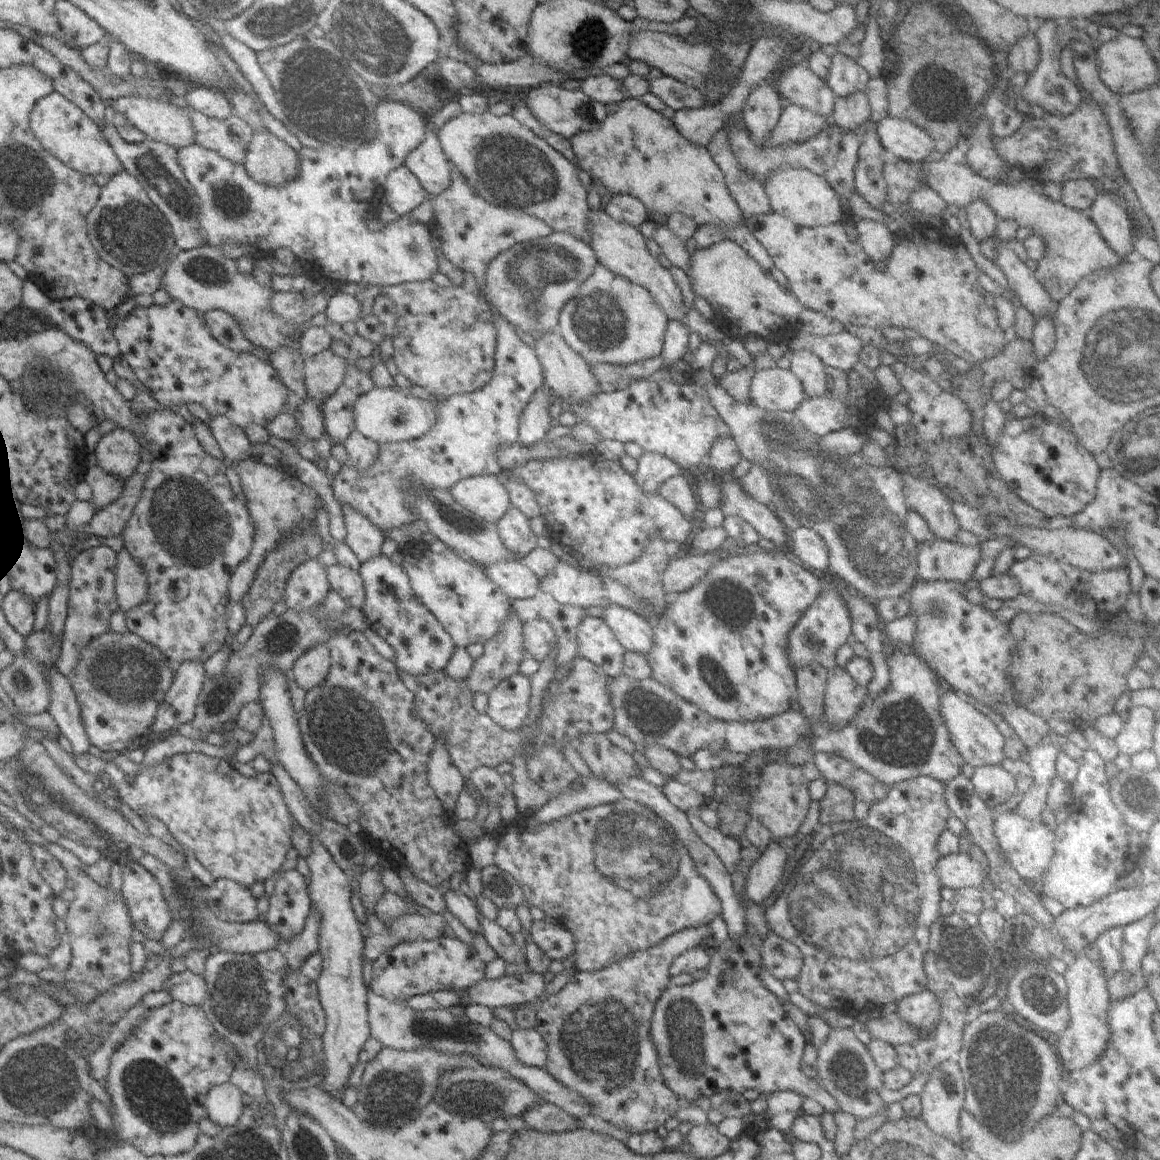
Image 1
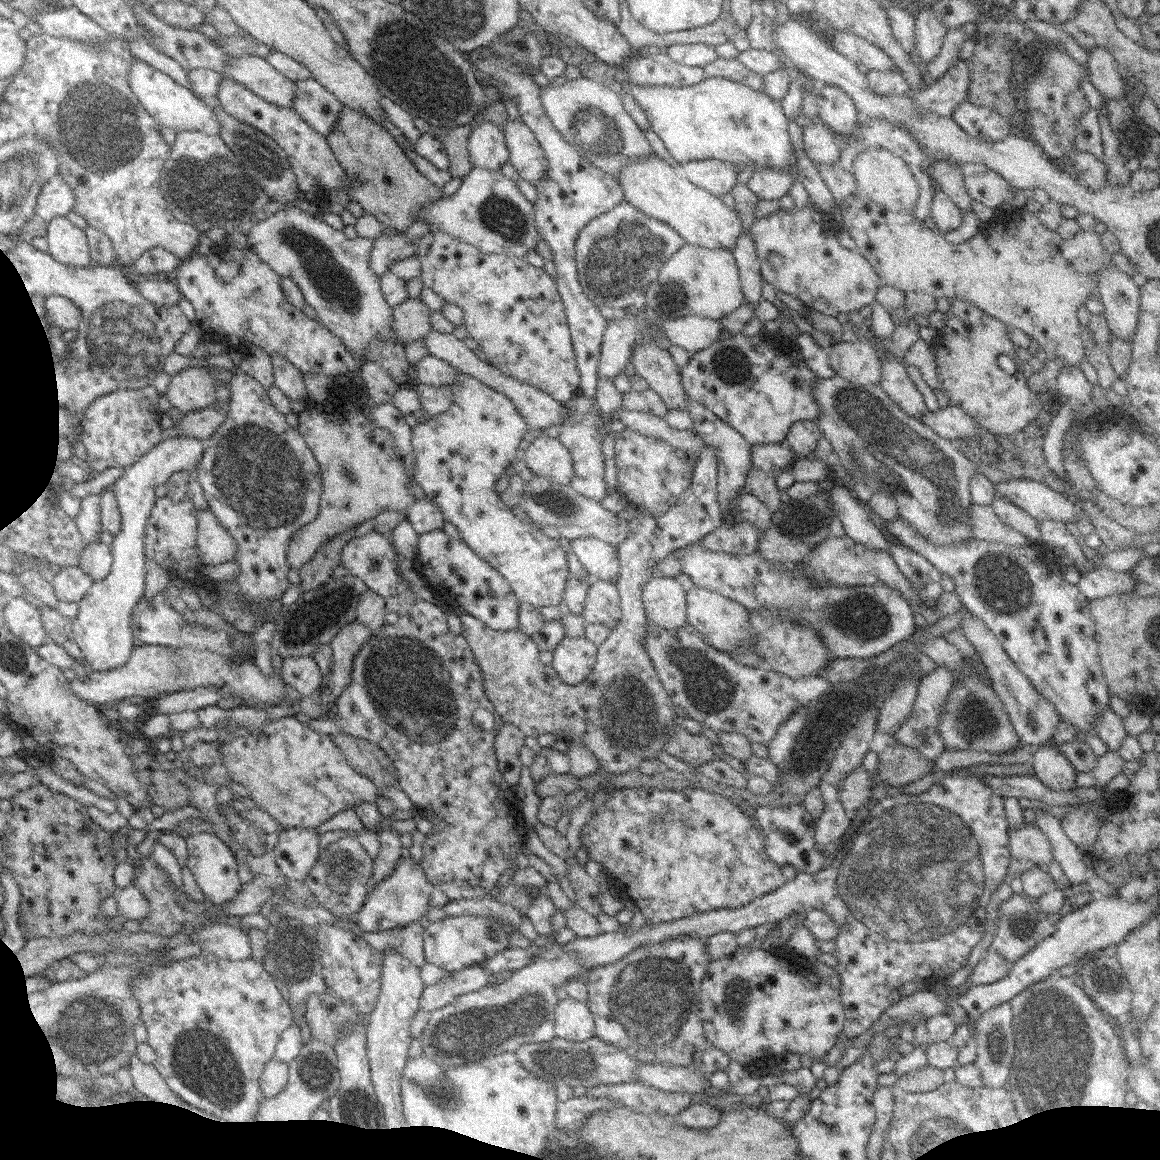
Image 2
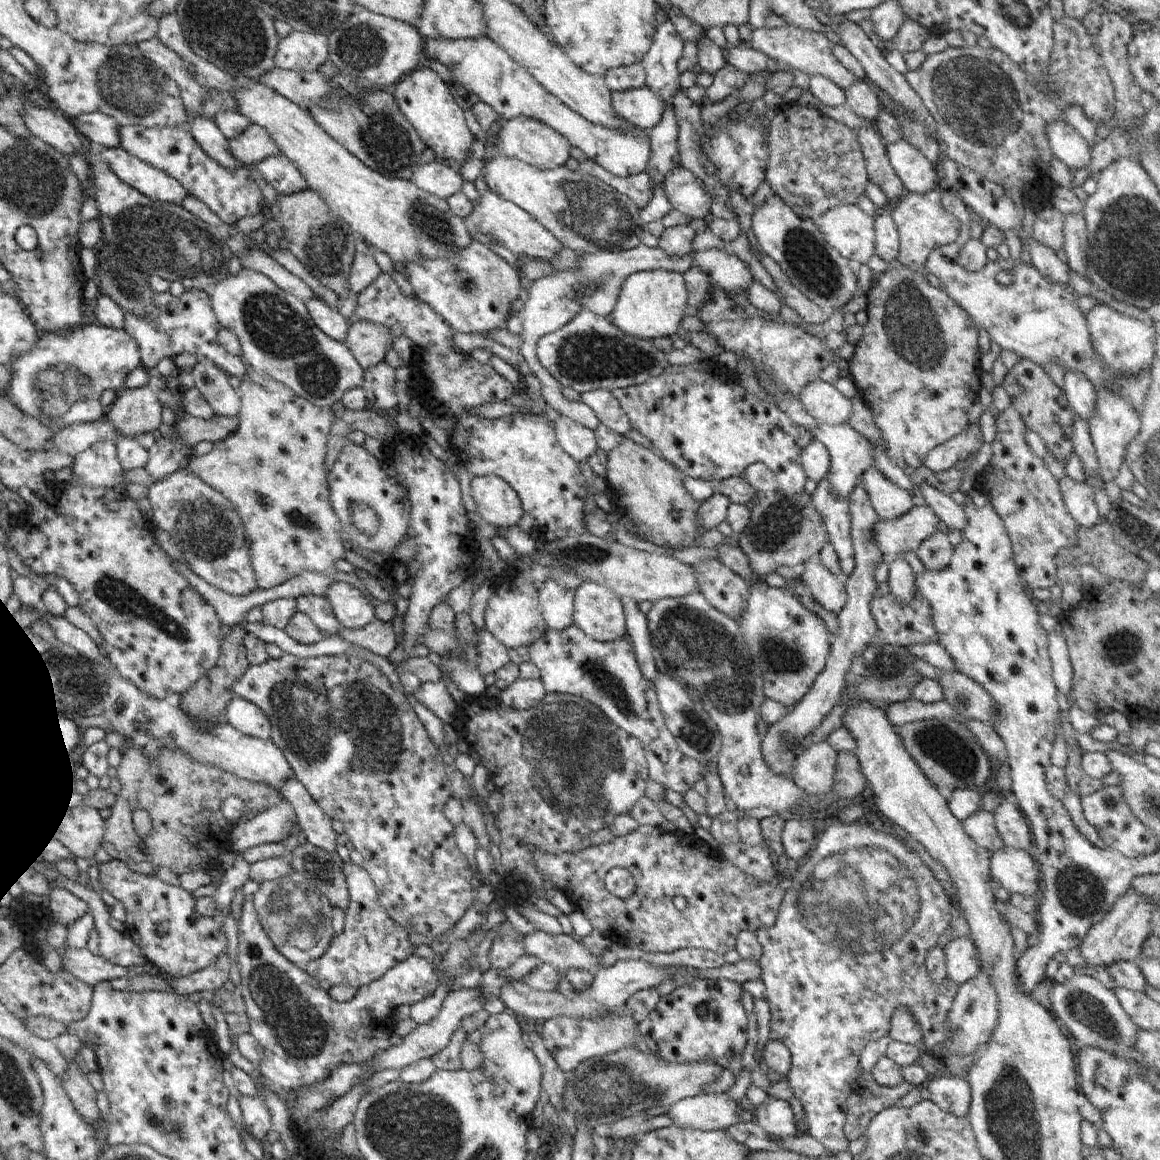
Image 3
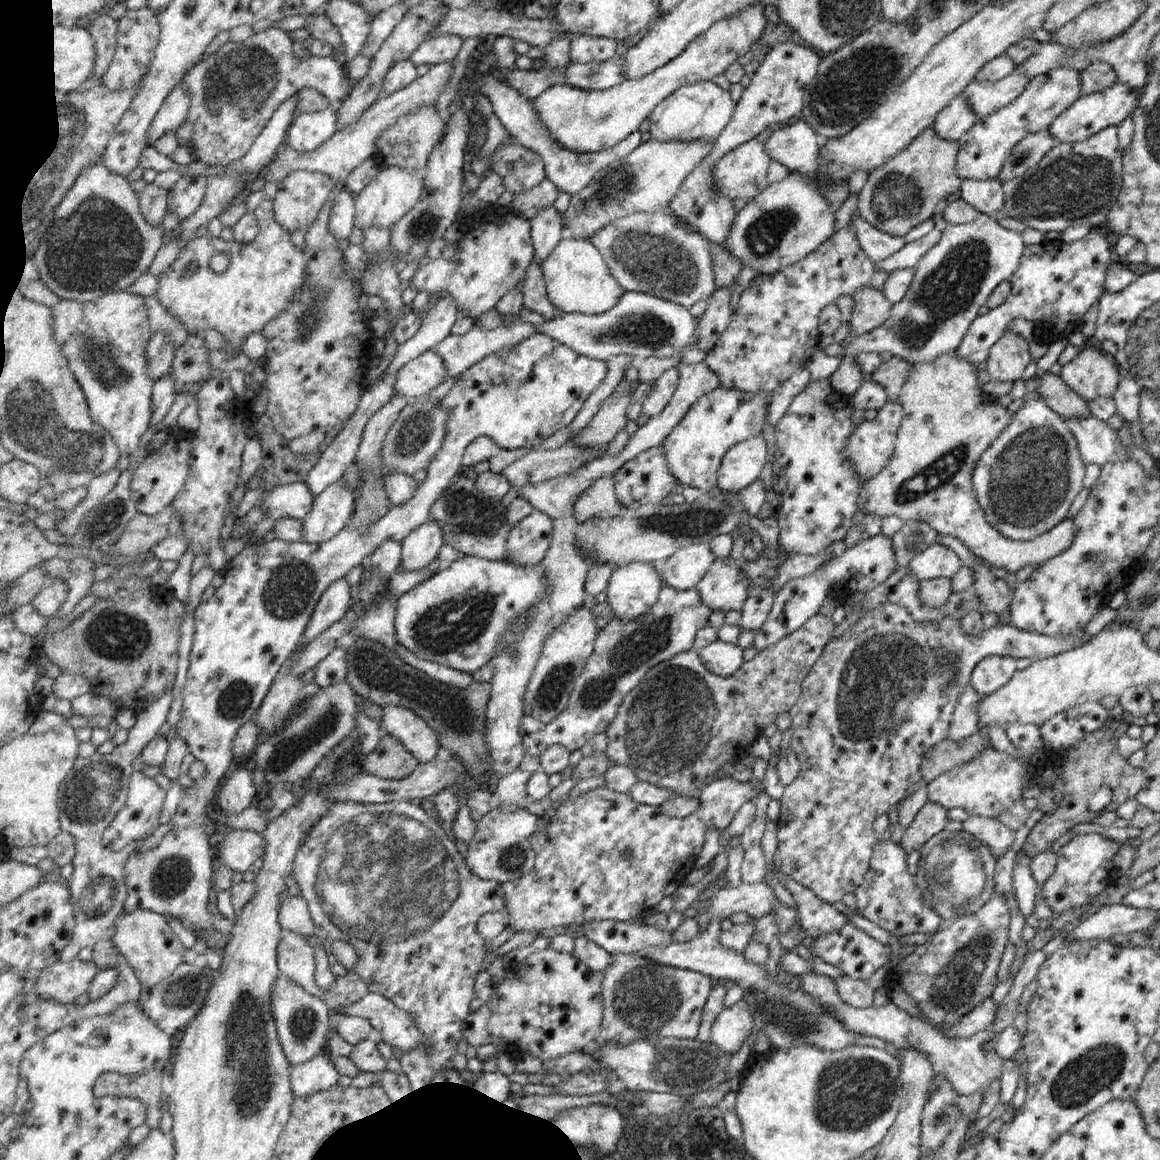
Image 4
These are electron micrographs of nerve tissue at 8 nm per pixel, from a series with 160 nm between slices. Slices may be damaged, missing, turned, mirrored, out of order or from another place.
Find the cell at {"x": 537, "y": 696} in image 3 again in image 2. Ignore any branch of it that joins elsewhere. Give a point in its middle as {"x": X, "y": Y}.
{"x": 574, "y": 659}

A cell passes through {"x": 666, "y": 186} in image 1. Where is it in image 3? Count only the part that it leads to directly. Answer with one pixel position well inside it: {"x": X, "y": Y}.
{"x": 481, "y": 66}

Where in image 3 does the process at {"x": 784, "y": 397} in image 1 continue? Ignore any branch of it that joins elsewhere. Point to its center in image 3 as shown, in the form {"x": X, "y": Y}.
{"x": 823, "y": 400}

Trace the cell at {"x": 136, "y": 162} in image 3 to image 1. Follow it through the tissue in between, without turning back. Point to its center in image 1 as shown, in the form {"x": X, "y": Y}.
{"x": 76, "y": 140}

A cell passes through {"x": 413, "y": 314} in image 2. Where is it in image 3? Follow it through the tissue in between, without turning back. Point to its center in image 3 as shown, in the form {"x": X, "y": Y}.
{"x": 368, "y": 342}

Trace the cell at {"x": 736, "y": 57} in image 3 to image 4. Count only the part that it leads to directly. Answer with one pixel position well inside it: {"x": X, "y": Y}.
{"x": 443, "y": 49}

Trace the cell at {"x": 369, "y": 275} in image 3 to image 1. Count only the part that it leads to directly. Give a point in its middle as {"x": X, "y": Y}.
{"x": 293, "y": 308}

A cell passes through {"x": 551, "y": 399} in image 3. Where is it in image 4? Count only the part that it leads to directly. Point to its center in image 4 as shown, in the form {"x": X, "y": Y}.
{"x": 646, "y": 253}

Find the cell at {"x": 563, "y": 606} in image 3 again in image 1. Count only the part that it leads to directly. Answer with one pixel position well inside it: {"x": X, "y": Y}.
{"x": 516, "y": 580}

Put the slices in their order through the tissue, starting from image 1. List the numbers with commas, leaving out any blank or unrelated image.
1, 2, 4, 3

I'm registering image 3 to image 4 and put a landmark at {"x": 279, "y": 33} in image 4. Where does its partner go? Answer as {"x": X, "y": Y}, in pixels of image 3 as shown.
{"x": 932, "y": 50}

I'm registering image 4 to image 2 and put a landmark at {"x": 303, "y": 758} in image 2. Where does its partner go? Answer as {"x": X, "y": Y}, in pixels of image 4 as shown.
{"x": 995, "y": 755}

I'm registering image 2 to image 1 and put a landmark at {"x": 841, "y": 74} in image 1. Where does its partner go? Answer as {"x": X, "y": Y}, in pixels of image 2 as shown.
{"x": 920, "y": 49}

